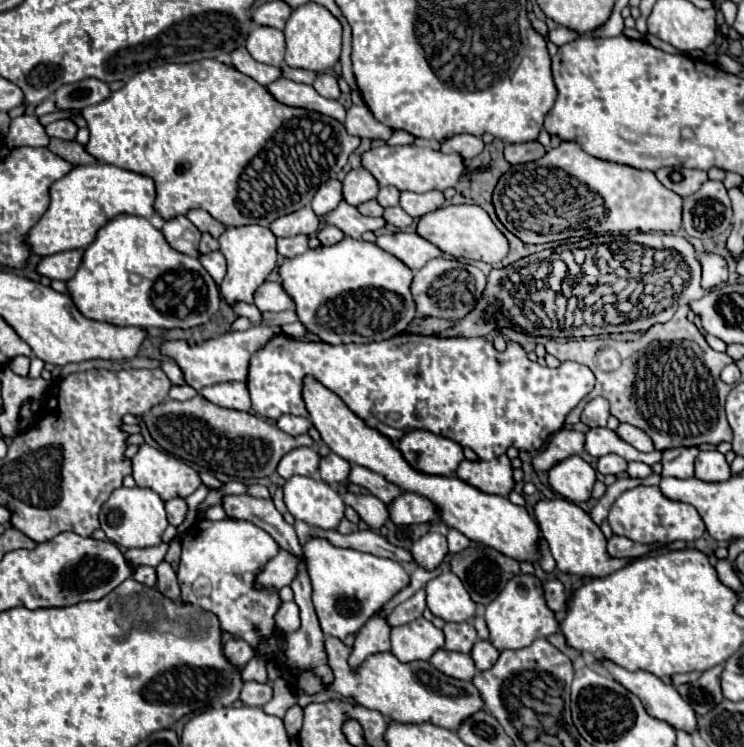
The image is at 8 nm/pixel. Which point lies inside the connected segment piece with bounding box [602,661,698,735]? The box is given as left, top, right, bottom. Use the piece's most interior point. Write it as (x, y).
(662, 701)

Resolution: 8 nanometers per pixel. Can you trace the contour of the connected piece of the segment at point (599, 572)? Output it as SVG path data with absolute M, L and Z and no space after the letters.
M554 497L554 499L542 499L534 507L536 521L540 525L542 537L546 539L550 553L556 559L556 565L560 571L570 575L582 575L582 577L606 577L618 569L624 569L630 565L632 559L612 559L606 553L606 537L602 535L600 527L590 519L590 515L578 507L576 503Z

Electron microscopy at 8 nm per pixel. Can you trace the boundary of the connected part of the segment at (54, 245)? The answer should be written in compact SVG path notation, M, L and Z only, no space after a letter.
M78 165L50 187L50 205L40 221L28 231L26 243L34 255L46 257L70 249L88 247L96 231L112 217L128 213L150 219L154 215L154 181L150 177L114 167L114 165Z

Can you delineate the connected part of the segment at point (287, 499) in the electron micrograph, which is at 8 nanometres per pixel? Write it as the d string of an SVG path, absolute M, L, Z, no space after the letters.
M294 475L284 485L284 503L294 519L322 529L336 529L344 517L342 497L324 481Z

